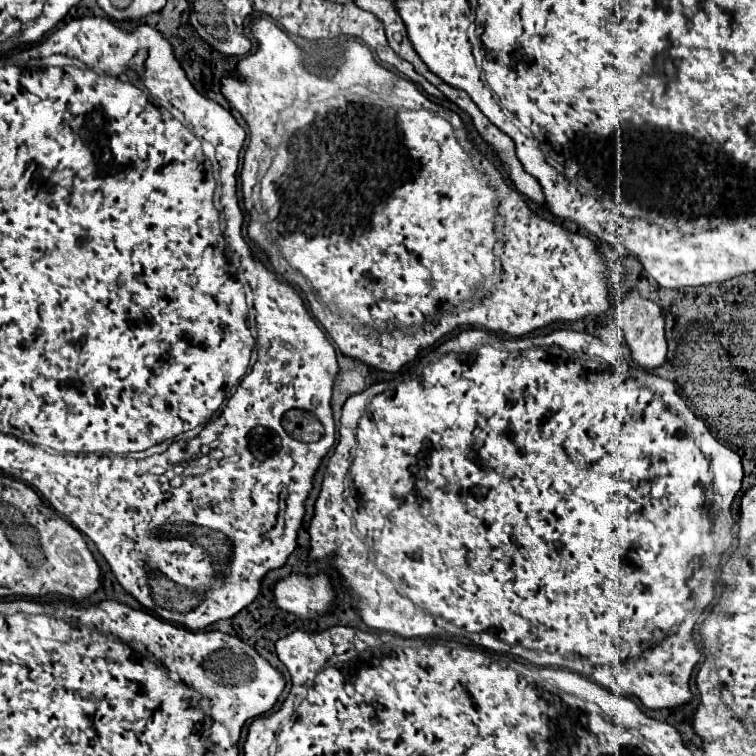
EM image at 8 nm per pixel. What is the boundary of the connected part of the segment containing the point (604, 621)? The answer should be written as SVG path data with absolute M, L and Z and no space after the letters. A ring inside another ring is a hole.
M476 328L464 330L460 336L430 350L416 366L408 368L398 378L376 384L380 390L368 388L366 392L352 394L342 408L340 438L334 454L328 458L322 490L314 504L314 518L308 530L312 544L310 556L332 558L354 596L364 592L364 608L372 612L376 630L406 638L457 637L450 630L453 625L472 636L478 646L516 654L536 666L568 668L614 694L636 696L650 710L686 704L692 698L688 680L700 660L700 650L692 642L692 632L698 617L715 602L714 578L718 568L731 556L731 549L738 548L737 540L732 545L734 520L730 516L730 506L742 488L742 462L736 452L718 442L704 422L694 416L678 392L674 392L674 384L642 368L632 368L618 350L612 350L606 342L586 332L554 330L546 336L504 340ZM422 422L428 422L426 426L430 426L430 432L434 432L436 422L440 422L436 446L424 438L428 428L424 428Z

